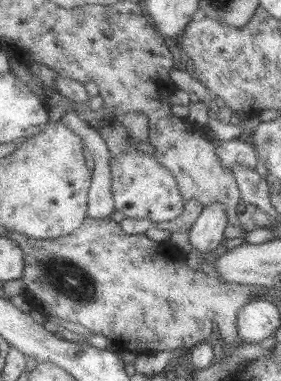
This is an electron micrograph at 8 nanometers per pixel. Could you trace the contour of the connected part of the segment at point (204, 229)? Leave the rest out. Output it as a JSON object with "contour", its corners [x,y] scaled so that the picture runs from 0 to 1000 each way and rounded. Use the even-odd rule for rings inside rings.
{"contour":[[[758,533],[751,541],[730,541],[694,575],[694,583],[673,596],[669,630],[673,640],[705,656],[719,669],[747,656],[783,656],[783,640],[797,633],[794,598],[811,583],[804,562],[794,556],[783,535]]]}

